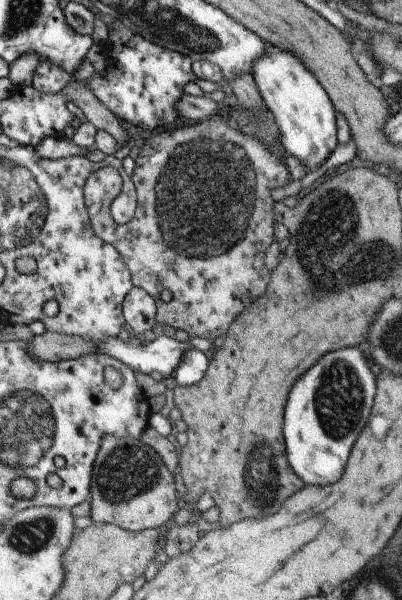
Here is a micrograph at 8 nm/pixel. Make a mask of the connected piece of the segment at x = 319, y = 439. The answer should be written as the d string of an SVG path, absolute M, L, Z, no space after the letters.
M343 347L336 351L325 353L321 360L311 366L289 391L287 406L285 406L285 422L283 422L283 434L286 446L286 455L289 464L295 474L303 480L304 484L331 484L339 480L343 474L343 468L347 464L349 452L359 436L359 432L365 428L371 406L373 406L376 393L376 376L369 366L367 352L359 347Z

